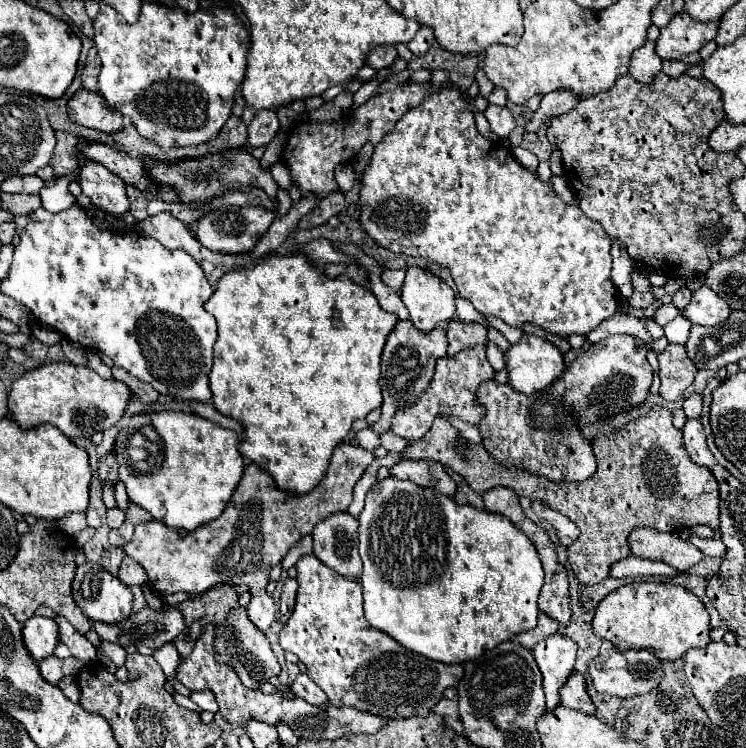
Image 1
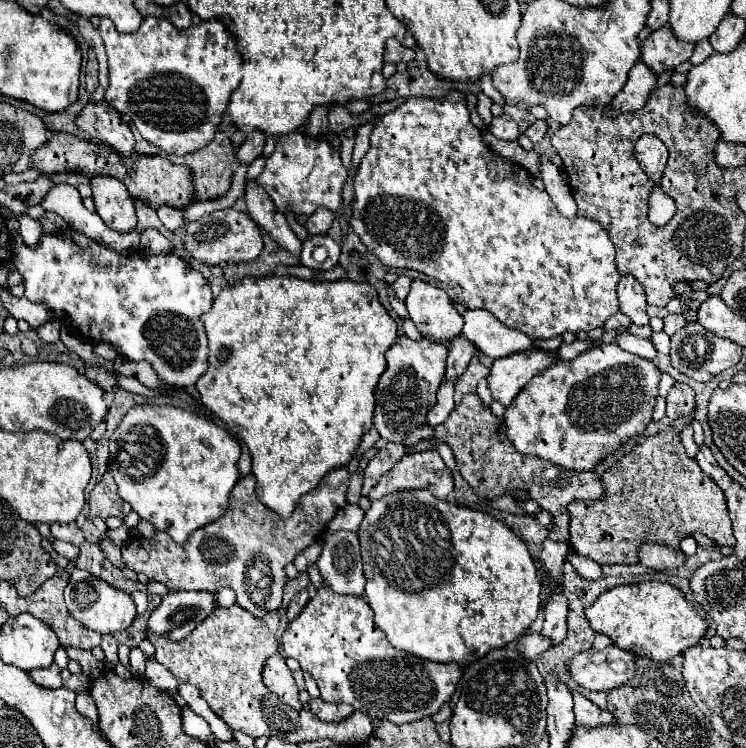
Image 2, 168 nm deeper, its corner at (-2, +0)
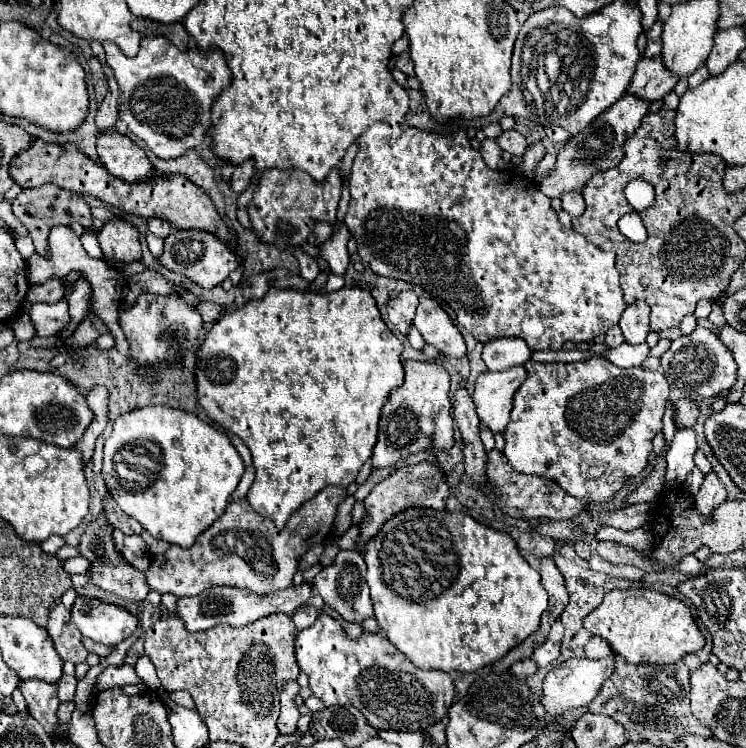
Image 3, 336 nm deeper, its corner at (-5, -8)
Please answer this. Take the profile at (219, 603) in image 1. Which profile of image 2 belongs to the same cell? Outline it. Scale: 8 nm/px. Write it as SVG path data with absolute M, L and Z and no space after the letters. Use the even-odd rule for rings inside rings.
M274 654L268 662L266 668L262 672L264 676L264 684L288 706L292 706L294 710L302 710L302 704L298 702L298 686L294 682L294 676L290 672L290 668L284 662L284 656Z

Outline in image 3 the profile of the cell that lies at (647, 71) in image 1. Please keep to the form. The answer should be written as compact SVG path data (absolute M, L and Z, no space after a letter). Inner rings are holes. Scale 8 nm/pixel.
M625 94L617 104L613 104L605 114L597 116L589 128L579 132L569 140L569 144L557 154L557 166L551 172L549 178L539 182L539 190L549 196L549 198L559 198L563 192L573 190L581 192L585 182L597 172L597 170L607 170L619 164L623 158L623 144L625 140L639 128L643 116L649 112L651 104L645 104L645 100L637 100L637 96Z

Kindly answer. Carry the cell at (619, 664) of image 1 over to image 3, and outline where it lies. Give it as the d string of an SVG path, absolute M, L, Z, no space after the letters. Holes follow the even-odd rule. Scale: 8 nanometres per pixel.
M609 654L607 658L599 658L599 660L591 660L591 658L573 658L567 660L565 664L557 664L553 666L543 682L543 706L547 710L547 714L561 714L567 708L579 708L579 706L587 706L595 700L597 692L601 690L601 684L607 680L607 676L613 674L613 658L615 654Z

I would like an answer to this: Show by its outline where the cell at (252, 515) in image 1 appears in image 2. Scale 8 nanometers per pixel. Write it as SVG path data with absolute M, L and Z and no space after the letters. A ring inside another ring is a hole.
M346 468L332 470L322 482L308 494L300 498L290 518L282 520L276 512L270 512L254 494L256 480L252 474L240 478L230 492L230 506L224 516L206 524L190 534L186 544L176 544L166 536L166 532L156 532L154 538L134 538L122 548L122 560L128 568L146 574L150 580L162 582L170 592L180 590L208 590L218 592L228 586L236 592L236 604L254 612L254 616L264 616L280 608L282 588L286 584L286 564L290 564L296 554L310 546L336 516L338 510L346 506L350 474Z

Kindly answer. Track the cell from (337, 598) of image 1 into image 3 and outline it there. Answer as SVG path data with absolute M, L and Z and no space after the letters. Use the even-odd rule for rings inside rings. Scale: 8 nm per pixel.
M319 614L313 626L297 632L295 658L299 670L309 676L309 688L325 706L355 706L379 730L427 732L433 722L447 716L455 698L449 674L415 668L383 634L363 632L361 638L349 640L327 614Z

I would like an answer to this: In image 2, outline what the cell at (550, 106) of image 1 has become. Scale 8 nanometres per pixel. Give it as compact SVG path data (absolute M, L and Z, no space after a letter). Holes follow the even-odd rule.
M536 120L524 134L536 144L536 142L540 142L542 138L544 138L544 134L546 134L546 130L548 130L548 126L546 126L546 120Z

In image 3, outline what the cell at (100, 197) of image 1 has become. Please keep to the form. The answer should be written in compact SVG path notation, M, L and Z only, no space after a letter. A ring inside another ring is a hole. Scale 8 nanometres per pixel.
M117 216L113 220L107 220L103 228L99 230L99 244L105 252L105 258L109 262L131 262L141 258L141 244L139 244L139 232L137 228L125 220L123 216Z

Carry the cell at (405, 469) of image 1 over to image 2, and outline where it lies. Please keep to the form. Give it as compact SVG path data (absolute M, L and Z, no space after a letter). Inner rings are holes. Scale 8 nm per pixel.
M424 450L404 456L394 468L382 474L368 498L372 502L398 490L430 490L436 498L446 500L452 488L452 472L446 468L440 454L436 450Z

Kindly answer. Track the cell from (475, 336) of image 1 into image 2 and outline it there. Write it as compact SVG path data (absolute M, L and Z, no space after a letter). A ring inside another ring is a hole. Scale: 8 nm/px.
M458 336L450 342L450 352L448 352L448 366L446 366L446 378L448 380L458 380L466 368L468 368L468 362L470 358L474 356L476 348L464 338L464 336Z

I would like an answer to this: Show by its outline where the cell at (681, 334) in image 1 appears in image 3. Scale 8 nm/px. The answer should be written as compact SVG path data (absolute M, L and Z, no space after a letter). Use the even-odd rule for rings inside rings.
M623 342L621 346L611 348L605 354L605 358L611 360L613 364L621 366L621 368L633 368L633 366L641 366L643 360L649 356L649 352L651 352L651 348L649 348L647 342L645 344L635 344L635 346Z

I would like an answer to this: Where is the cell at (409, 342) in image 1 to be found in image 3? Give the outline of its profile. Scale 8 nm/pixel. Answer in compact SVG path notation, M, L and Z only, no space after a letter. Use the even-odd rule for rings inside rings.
M405 360L405 382L395 388L383 410L379 420L379 438L371 456L373 468L387 468L395 462L427 450L429 446L449 450L453 446L453 420L449 416L449 374L437 362L417 362Z

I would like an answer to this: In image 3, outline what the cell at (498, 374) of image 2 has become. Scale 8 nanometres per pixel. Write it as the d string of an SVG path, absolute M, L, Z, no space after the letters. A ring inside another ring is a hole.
M515 366L501 372L485 372L477 378L473 392L475 410L481 422L487 424L493 432L505 430L513 396L517 388L521 388L521 384L525 382L525 376L525 368Z

